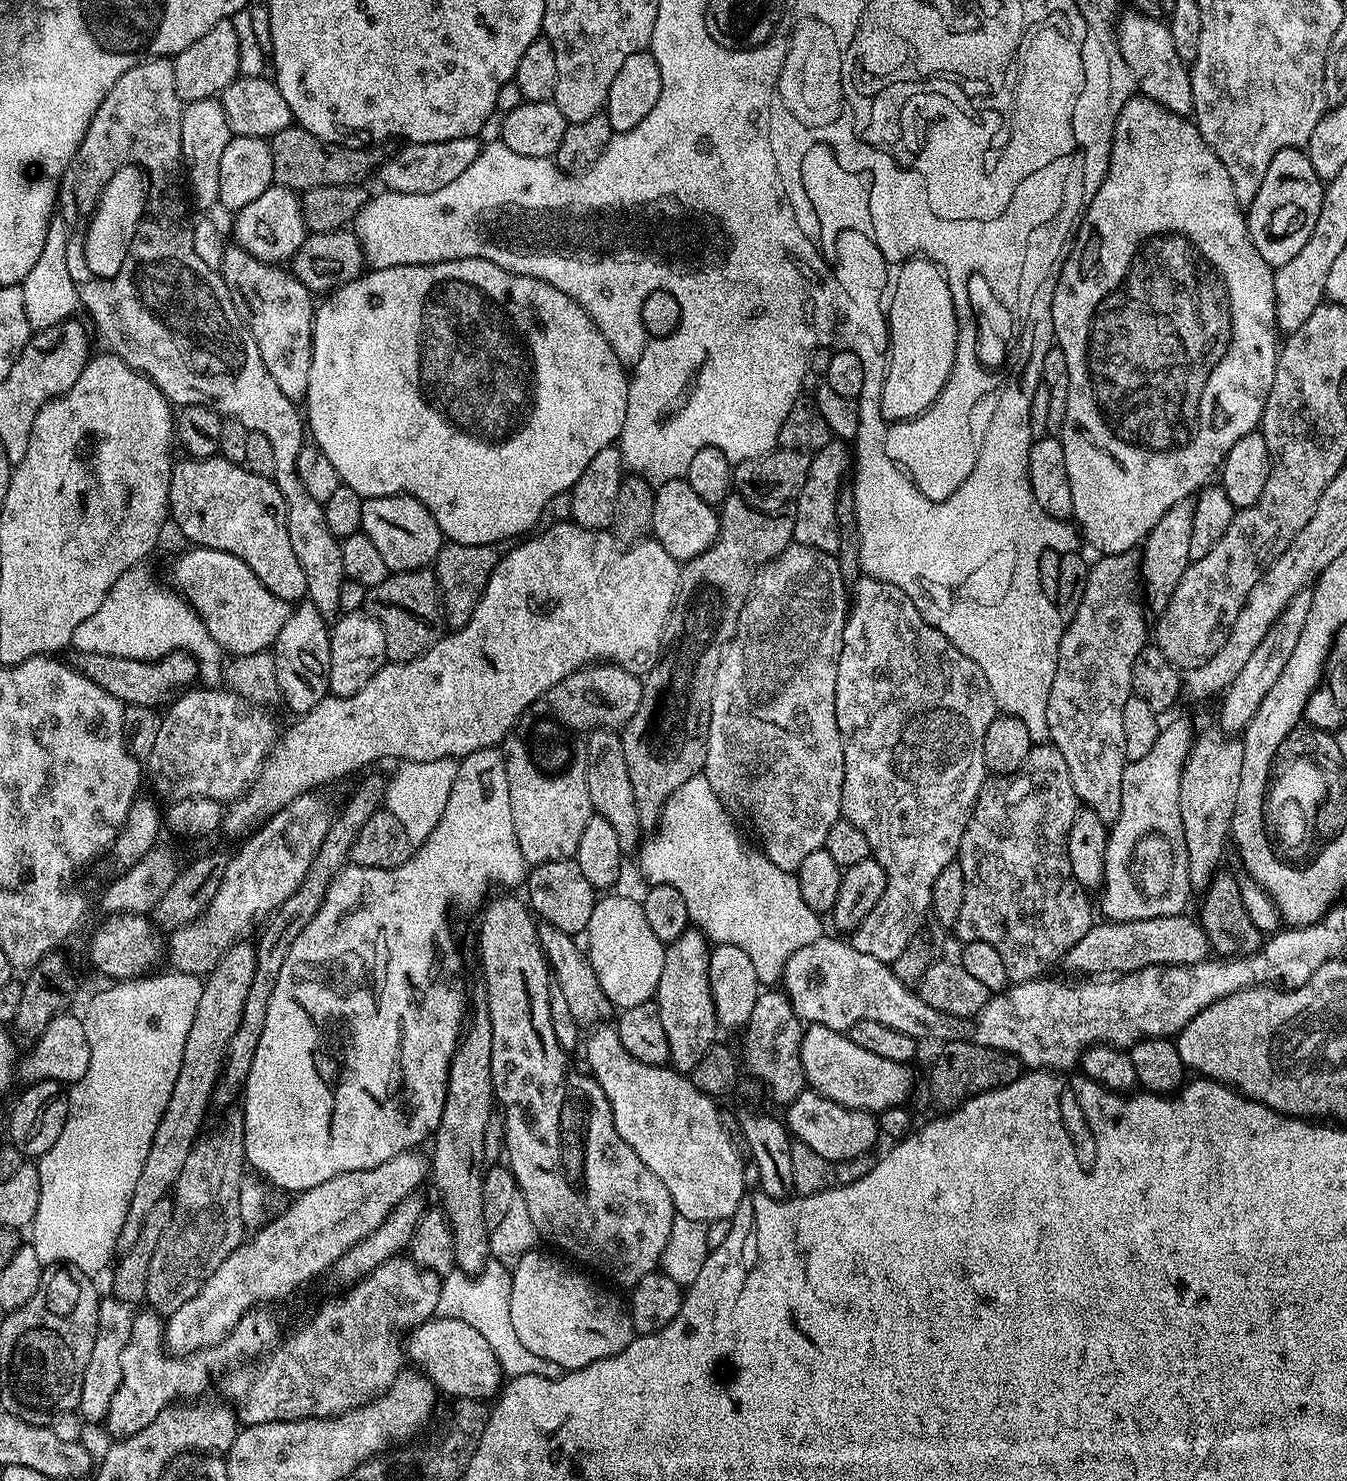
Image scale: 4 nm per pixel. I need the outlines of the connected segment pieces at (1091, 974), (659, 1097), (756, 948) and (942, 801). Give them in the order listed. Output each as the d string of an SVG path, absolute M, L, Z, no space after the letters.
M1181 914L1178 916L1167 916L1166 918L1146 918L1145 920L1139 920L1138 922L1122 922L1121 924L1117 924L1115 922L1096 922L1093 923L1092 927L1086 930L1086 934L1082 934L1082 938L1078 938L1078 942L1074 942L1074 946L1069 952L1067 952L1063 959L1062 964L1069 968L1072 972L1080 972L1076 974L1083 974L1088 978L1100 978L1105 974L1123 974L1126 972L1138 972L1142 968L1155 968L1157 966L1167 966L1169 964L1182 964L1182 965L1190 965L1197 964L1198 962L1202 962L1203 960L1209 959L1210 949L1208 947L1208 939L1206 938L1206 934L1202 930L1202 926L1200 925L1199 919L1193 918L1192 920L1188 917L1188 914Z
M601 1022L591 1029L592 1032L582 1044L584 1056L588 1059L587 1071L602 1086L606 1098L614 1114L614 1126L618 1126L618 1134L646 1162L658 1178L662 1178L662 1186L670 1190L670 1198L674 1202L677 1213L686 1218L694 1218L698 1222L711 1225L712 1220L731 1221L736 1215L738 1206L745 1203L744 1168L745 1161L740 1160L737 1151L730 1146L726 1130L720 1121L721 1109L716 1109L717 1101L707 1096L698 1086L692 1084L687 1075L681 1074L671 1066L659 1064L643 1064L634 1059L622 1046L615 1027L611 1023Z
M704 775L686 778L686 782L682 782L664 803L660 821L649 835L653 836L649 840L647 837L638 850L640 872L644 875L645 885L674 886L686 902L691 927L700 929L713 945L729 944L744 950L754 964L759 983L772 986L775 980L777 983L783 977L786 962L794 950L802 950L802 946L810 946L810 942L820 939L822 916L806 906L793 873L778 870L763 851L751 852L740 841L728 815L729 809L720 803L718 794L714 794L714 786L710 786Z
M861 575L861 580L856 585L851 585L850 588L850 607L848 609L848 620L844 624L844 633L842 634L842 650L838 658L838 682L836 683L836 717L838 718L838 730L840 731L840 741L842 742L842 758L844 759L844 777L842 778L842 800L840 802L840 815L843 819L850 821L865 835L868 843L868 851L878 863L884 868L886 874L886 882L888 885L884 888L882 898L878 898L878 902L874 906L874 910L870 910L870 914L866 918L862 918L862 922L856 931L851 933L850 943L852 947L862 950L862 954L870 954L870 958L878 958L883 964L891 965L894 960L902 954L906 946L914 936L921 931L920 919L925 915L929 915L932 907L932 886L934 878L938 878L938 874L942 874L942 870L946 870L946 866L953 863L957 859L960 851L960 838L964 833L965 826L968 825L968 817L972 815L972 808L976 804L978 794L982 790L986 777L989 775L989 770L983 762L983 738L986 735L987 727L990 726L993 719L998 715L998 709L990 686L986 682L986 674L982 674L982 670L978 670L978 666L974 666L974 662L970 662L970 658L966 658L966 654L962 654L962 650L958 650L958 646L951 644L946 638L946 634L942 634L935 626L928 624L924 620L924 616L914 606L914 602L910 602L910 598L906 598L906 594L902 594L902 590L898 590L898 586L890 586L881 580L875 580L872 575Z

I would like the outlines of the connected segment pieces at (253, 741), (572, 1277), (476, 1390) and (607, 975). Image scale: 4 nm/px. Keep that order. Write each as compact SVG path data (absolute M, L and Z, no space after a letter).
M196 686L191 690L185 691L183 694L175 697L167 705L166 711L163 713L160 725L158 726L158 739L154 741L154 747L151 748L150 754L146 758L146 776L152 779L152 788L160 796L165 796L168 802L184 800L184 799L210 799L217 802L231 802L237 796L244 795L248 787L256 780L256 776L260 772L260 768L264 765L278 739L278 727L276 728L276 720L271 716L267 707L258 704L249 704L247 700L237 696L231 690L225 690L220 686Z
M533 1250L515 1261L511 1269L512 1289L510 1290L510 1318L514 1322L514 1331L526 1350L538 1354L538 1358L550 1358L558 1362L565 1370L585 1368L602 1358L618 1354L634 1339L632 1314L627 1303L624 1304L612 1292L607 1292L600 1284L595 1284L587 1271L579 1267L571 1268L559 1260L559 1255Z
M436 1316L435 1318L424 1318L419 1321L407 1333L406 1356L413 1360L415 1367L428 1377L430 1383L436 1385L441 1393L444 1392L448 1398L459 1398L462 1400L487 1401L488 1396L495 1397L502 1388L502 1373L498 1358L494 1358L494 1350L490 1350L490 1342L474 1330L474 1326L466 1326L466 1322L458 1322L449 1316Z
M616 894L605 895L608 896L605 900L597 899L594 914L590 914L586 953L609 1002L623 1010L655 997L658 978L662 978L664 969L666 945L650 931L643 903L635 904L628 896L612 895Z

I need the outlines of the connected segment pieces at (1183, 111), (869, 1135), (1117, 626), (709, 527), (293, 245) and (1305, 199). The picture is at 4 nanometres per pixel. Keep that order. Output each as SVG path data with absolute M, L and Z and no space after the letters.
M1135 10L1121 11L1116 21L1116 41L1122 58L1126 58L1126 66L1130 66L1135 91L1174 114L1191 117L1192 77L1189 67L1174 50L1174 38L1170 38L1167 23Z
M805 1090L786 1106L786 1123L788 1131L799 1143L810 1146L822 1158L831 1160L849 1160L859 1156L867 1156L873 1151L876 1139L882 1133L877 1117L871 1112L863 1112L857 1108L847 1108L820 1092Z
M1135 551L1101 555L1097 564L1088 569L1086 590L1082 590L1082 602L1072 620L1064 625L1064 633L1058 642L1058 666L1054 670L1054 682L1046 702L1046 726L1048 740L1066 758L1066 770L1074 786L1077 801L1083 807L1094 810L1104 824L1111 826L1122 804L1122 774L1124 773L1124 735L1122 734L1122 706L1132 695L1130 670L1134 670L1134 658L1150 640L1150 628L1144 625L1144 616L1132 597L1132 587L1138 584L1140 557Z
M687 479L665 480L655 489L654 526L652 536L677 562L693 560L716 541L720 517L711 504L702 502L688 484Z
M273 183L271 188L254 198L254 202L242 206L235 213L236 240L239 247L247 250L254 258L267 264L279 265L291 259L291 256L302 246L306 229L304 217L300 214L300 196L291 188L283 188Z
M1287 148L1274 154L1266 178L1262 178L1262 186L1258 186L1258 194L1254 194L1246 208L1248 233L1254 242L1254 250L1262 254L1272 269L1286 266L1286 262L1310 242L1310 234L1314 234L1322 210L1325 187L1325 181L1314 170L1304 148Z

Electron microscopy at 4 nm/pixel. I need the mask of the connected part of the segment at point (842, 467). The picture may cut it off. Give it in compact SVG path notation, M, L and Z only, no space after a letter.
M832 438L828 444L815 451L810 459L806 486L802 486L794 501L796 521L792 538L795 543L829 554L839 553L840 531L836 517L836 495L842 487L840 479L847 472L850 472L850 448L843 439Z

